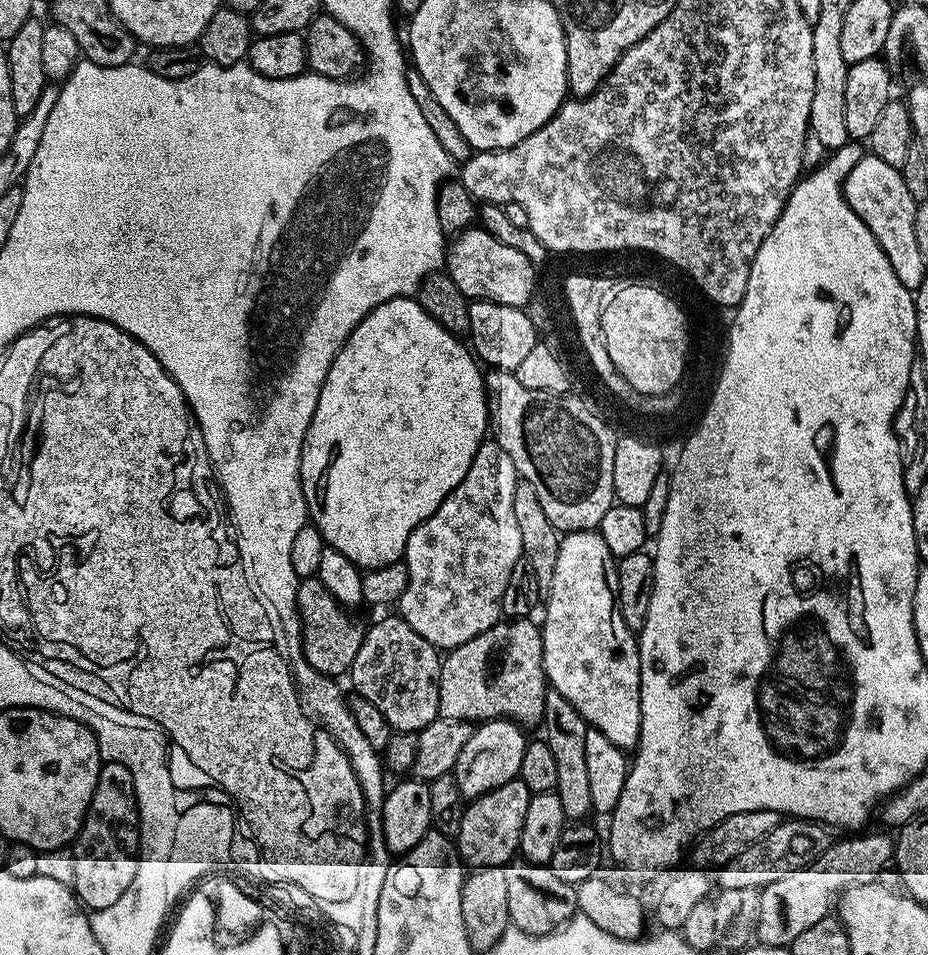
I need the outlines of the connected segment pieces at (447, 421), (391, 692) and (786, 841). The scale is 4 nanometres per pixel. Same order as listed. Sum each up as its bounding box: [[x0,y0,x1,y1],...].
[[300,298,489,570],[350,614,441,734],[714,819,830,890]]

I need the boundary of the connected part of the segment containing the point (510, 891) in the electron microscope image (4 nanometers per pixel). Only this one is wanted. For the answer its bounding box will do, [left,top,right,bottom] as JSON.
[503,858,577,936]

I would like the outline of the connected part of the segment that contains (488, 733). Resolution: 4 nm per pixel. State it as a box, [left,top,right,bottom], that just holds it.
[450,720,529,802]

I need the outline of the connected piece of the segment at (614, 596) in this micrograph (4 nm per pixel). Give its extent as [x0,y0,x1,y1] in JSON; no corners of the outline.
[542,531,640,750]

